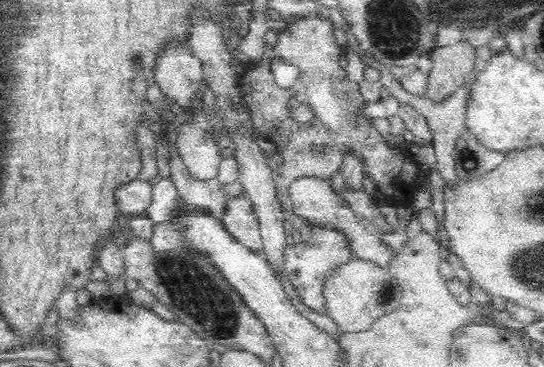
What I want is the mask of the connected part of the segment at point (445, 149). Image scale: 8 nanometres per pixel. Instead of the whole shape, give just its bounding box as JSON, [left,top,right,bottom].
[390,79,471,190]

